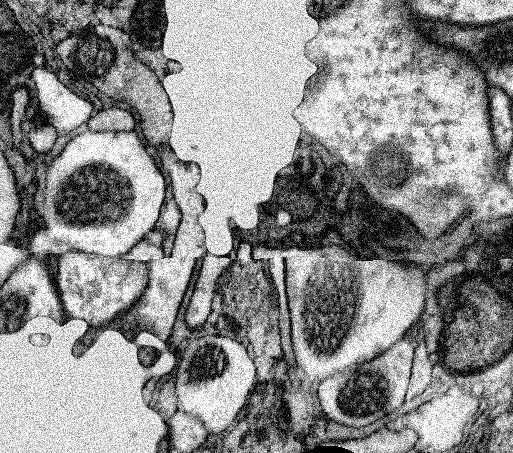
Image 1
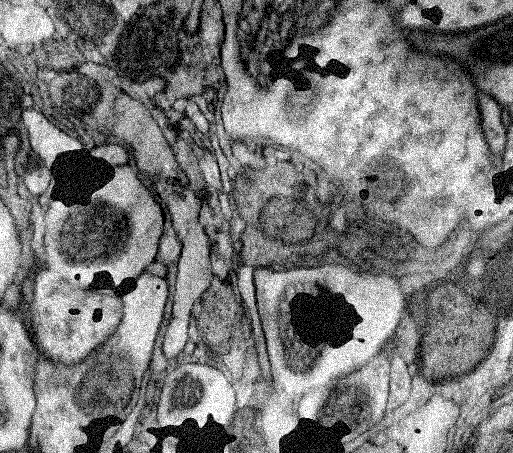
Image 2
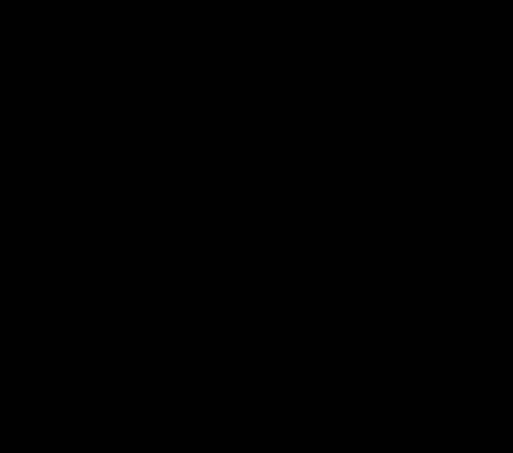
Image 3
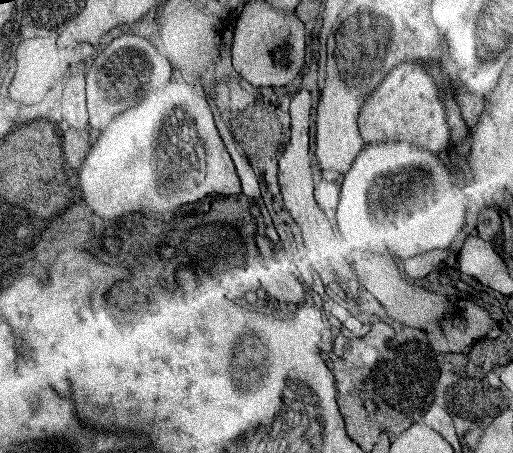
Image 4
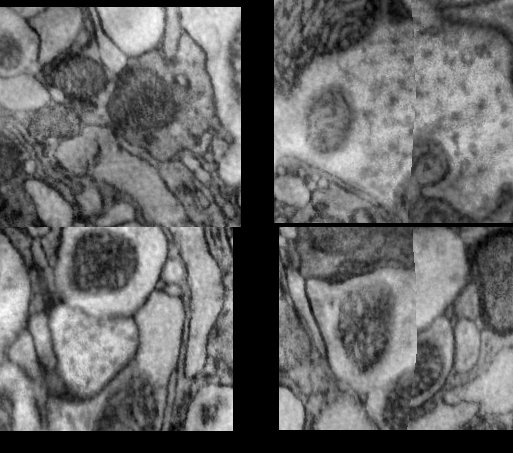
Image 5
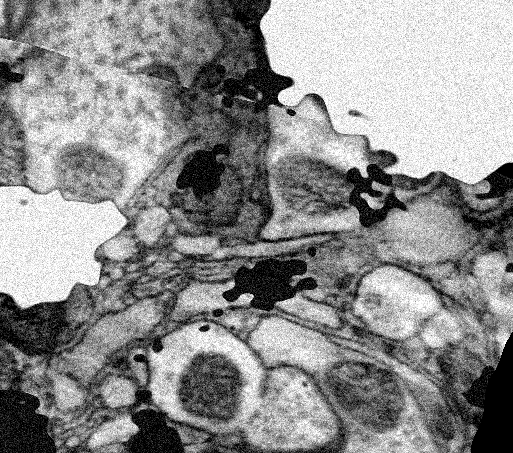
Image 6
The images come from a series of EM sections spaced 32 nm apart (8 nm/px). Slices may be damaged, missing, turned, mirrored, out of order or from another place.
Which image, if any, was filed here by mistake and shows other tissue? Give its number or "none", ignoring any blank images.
none

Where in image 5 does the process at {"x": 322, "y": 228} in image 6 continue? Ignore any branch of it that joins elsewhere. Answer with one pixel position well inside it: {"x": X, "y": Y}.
{"x": 429, "y": 266}

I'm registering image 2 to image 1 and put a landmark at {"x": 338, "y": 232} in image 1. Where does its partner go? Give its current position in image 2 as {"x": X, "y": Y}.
{"x": 338, "y": 250}

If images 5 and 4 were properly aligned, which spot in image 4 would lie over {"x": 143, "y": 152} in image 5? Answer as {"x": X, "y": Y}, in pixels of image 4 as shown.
{"x": 399, "y": 331}

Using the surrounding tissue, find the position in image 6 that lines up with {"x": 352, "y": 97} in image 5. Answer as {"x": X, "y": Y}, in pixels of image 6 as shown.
{"x": 74, "y": 148}

